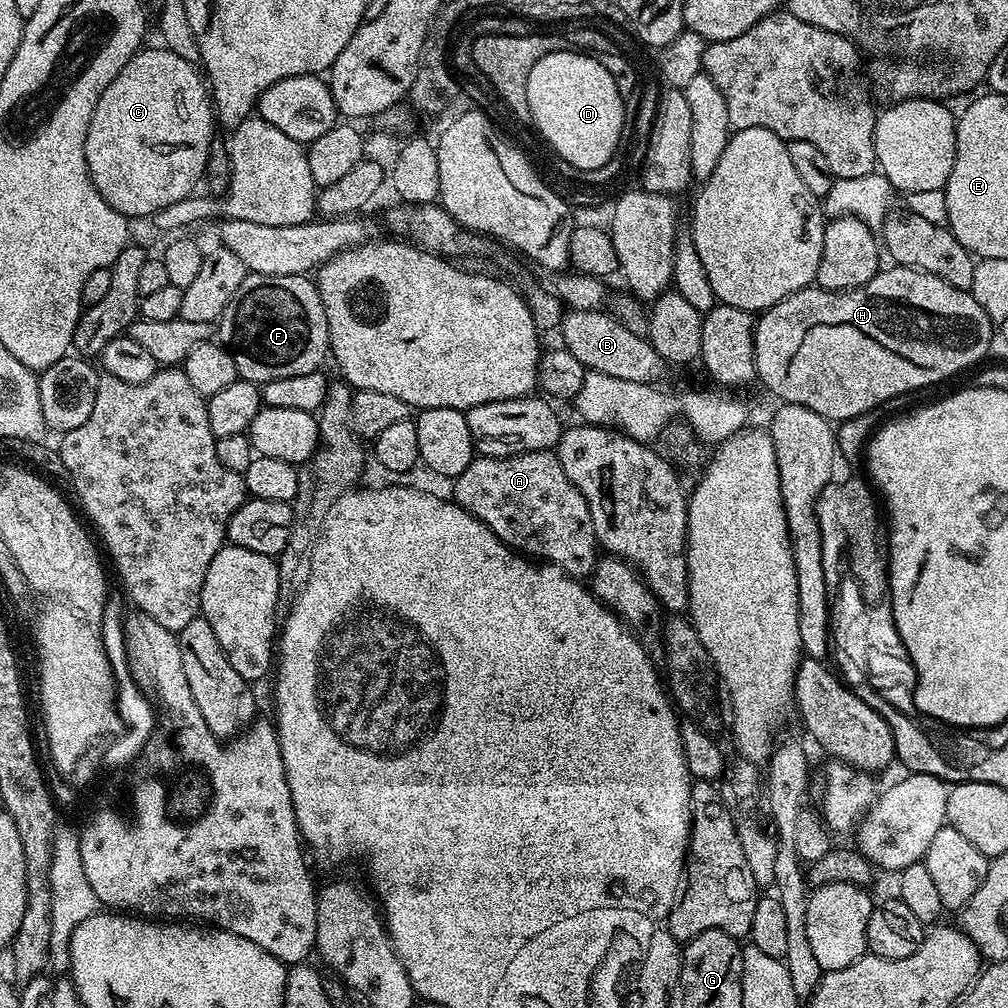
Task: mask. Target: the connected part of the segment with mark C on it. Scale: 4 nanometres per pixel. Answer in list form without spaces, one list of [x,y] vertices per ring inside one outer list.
[[[141,47],[135,56],[122,66],[118,78],[102,90],[90,130],[86,130],[86,166],[98,194],[106,198],[114,210],[123,216],[152,218],[171,203],[180,202],[197,191],[196,183],[204,180],[208,171],[208,156],[214,145],[214,105],[210,89],[195,63],[180,58],[170,49]]]

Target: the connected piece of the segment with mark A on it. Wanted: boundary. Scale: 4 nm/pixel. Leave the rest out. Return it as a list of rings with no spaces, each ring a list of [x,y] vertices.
[[[555,451],[547,452],[523,452],[517,456],[481,456],[477,455],[470,462],[470,466],[466,466],[466,470],[462,470],[462,474],[458,474],[451,481],[452,493],[451,499],[460,507],[465,508],[473,516],[477,516],[488,529],[497,536],[503,544],[507,544],[509,548],[529,557],[535,558],[540,562],[547,562],[549,565],[560,568],[568,576],[577,578],[588,578],[592,575],[592,569],[595,568],[598,559],[598,545],[596,535],[594,534],[594,522],[590,518],[590,506],[586,506],[586,498],[580,493],[580,488],[574,486],[574,482],[570,482],[570,478],[566,478],[566,470],[562,470],[560,459],[556,456]]]

